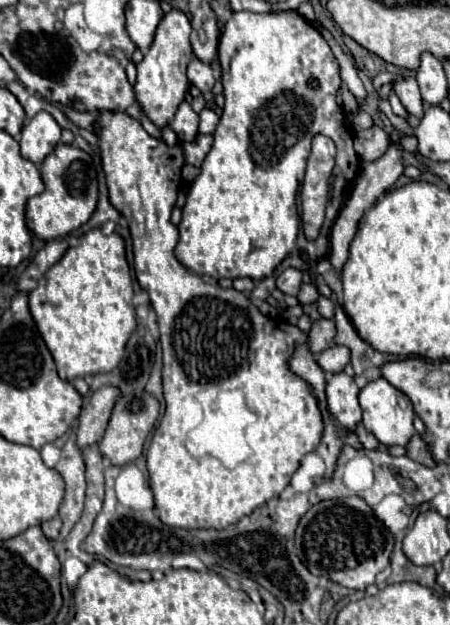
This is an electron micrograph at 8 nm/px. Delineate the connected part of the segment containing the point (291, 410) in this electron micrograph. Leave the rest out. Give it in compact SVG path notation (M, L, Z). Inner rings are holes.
M101 111L99 115L99 147L101 147L101 159L103 159L103 171L107 175L107 187L109 187L109 201L115 209L119 209L119 213L129 221L129 231L131 231L131 237L133 237L133 255L135 255L135 275L137 275L137 281L141 285L143 291L147 291L149 299L151 299L151 307L155 309L157 313L157 323L159 323L159 333L161 333L161 349L163 349L163 397L165 397L165 415L160 420L159 425L153 432L153 439L151 439L151 445L149 445L149 451L147 451L147 471L149 471L149 485L151 485L151 491L153 491L153 497L155 497L155 509L159 513L159 519L169 525L169 527L181 527L181 529L227 529L229 525L237 523L241 517L245 515L251 515L253 509L261 507L263 503L267 503L269 499L273 497L279 497L281 491L289 485L291 481L291 475L297 471L299 467L299 461L303 455L307 455L309 451L315 451L315 447L319 445L321 441L321 433L323 433L323 419L321 419L321 411L317 407L317 399L311 395L311 389L309 385L297 377L297 375L287 375L291 373L289 367L287 367L287 361L291 359L293 355L293 349L295 345L299 343L305 343L307 341L307 335L301 333L295 325L287 323L285 319L273 319L273 317L267 317L263 315L257 307L253 307L249 303L249 297L235 291L235 289L223 289L223 287L217 287L217 285L209 285L205 283L199 275L195 273L189 273L173 255L173 249L177 245L177 239L179 239L179 233L177 233L177 227L171 223L171 209L175 205L175 199L177 199L177 185L181 181L181 169L185 165L185 159L183 159L183 149L181 145L175 145L175 147L169 147L165 145L163 141L151 137L139 121L135 121L133 117L125 115L125 113L113 113L113 111ZM221 373L249 373L249 379L247 379L247 385L243 385L243 391L241 389L223 389L219 387L221 383ZM201 409L203 409L203 419L201 423L197 425L197 413L201 415ZM247 409L255 415L255 421L247 423L245 425L245 439L241 441L241 431L233 431L231 427L227 427L227 423L237 423L241 421L243 417L247 417Z

